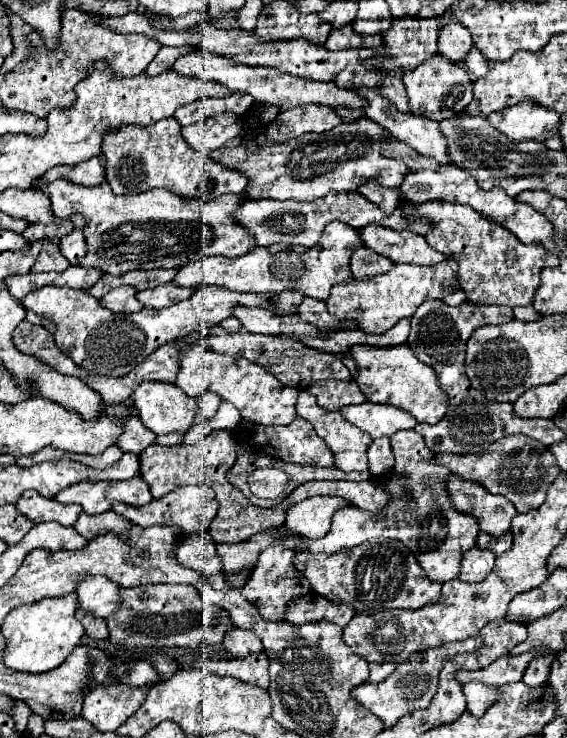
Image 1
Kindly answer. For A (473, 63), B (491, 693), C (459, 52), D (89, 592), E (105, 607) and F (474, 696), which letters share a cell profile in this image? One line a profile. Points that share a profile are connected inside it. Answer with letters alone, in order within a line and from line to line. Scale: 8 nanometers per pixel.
A
B F
C
D E

